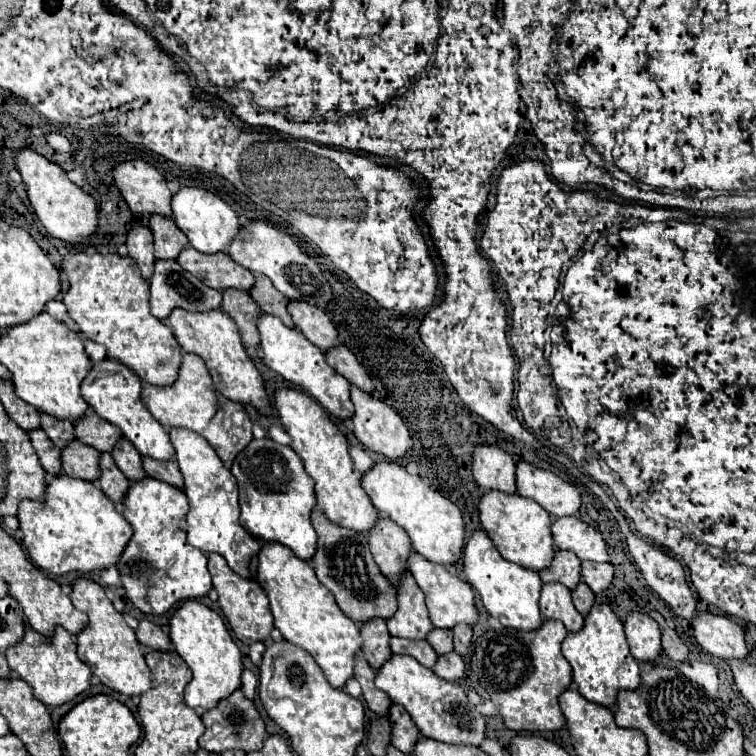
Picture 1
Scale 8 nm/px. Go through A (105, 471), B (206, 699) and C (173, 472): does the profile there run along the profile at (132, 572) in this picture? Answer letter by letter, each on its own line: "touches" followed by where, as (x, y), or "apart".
A: touches (125, 492)
B: touches (188, 599)
C: touches (164, 480)

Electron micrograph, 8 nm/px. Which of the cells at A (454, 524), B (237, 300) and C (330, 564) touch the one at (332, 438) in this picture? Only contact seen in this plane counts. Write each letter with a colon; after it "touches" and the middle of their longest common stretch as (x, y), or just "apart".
A: touches (368, 495)
B: apart
C: touches (336, 523)

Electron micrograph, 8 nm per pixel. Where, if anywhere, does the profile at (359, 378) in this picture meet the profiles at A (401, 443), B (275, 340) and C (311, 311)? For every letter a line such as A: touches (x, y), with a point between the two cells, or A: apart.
A: touches (361, 388)
B: touches (334, 369)
C: touches (333, 346)

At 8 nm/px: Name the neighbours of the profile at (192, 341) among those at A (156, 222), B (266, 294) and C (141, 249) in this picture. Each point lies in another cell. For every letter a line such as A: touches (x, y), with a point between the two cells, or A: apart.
A: apart
B: apart
C: apart

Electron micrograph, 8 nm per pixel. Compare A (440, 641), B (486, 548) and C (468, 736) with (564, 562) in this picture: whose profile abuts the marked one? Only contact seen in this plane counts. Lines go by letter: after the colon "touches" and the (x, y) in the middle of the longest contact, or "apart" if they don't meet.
A: apart
B: touches (539, 577)
C: apart

